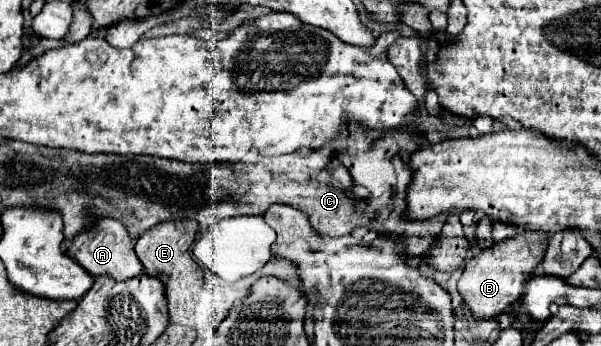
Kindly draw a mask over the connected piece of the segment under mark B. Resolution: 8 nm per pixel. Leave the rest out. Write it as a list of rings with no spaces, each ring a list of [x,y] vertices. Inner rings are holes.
[[[523,232],[513,238],[503,240],[503,254],[495,248],[485,250],[479,256],[467,260],[461,278],[459,278],[459,294],[463,302],[471,306],[471,314],[475,320],[491,320],[505,312],[515,300],[523,294],[523,282],[533,274],[535,266],[541,262],[547,250],[547,236],[539,236],[535,232]],[[475,306],[475,308],[473,308]]]

